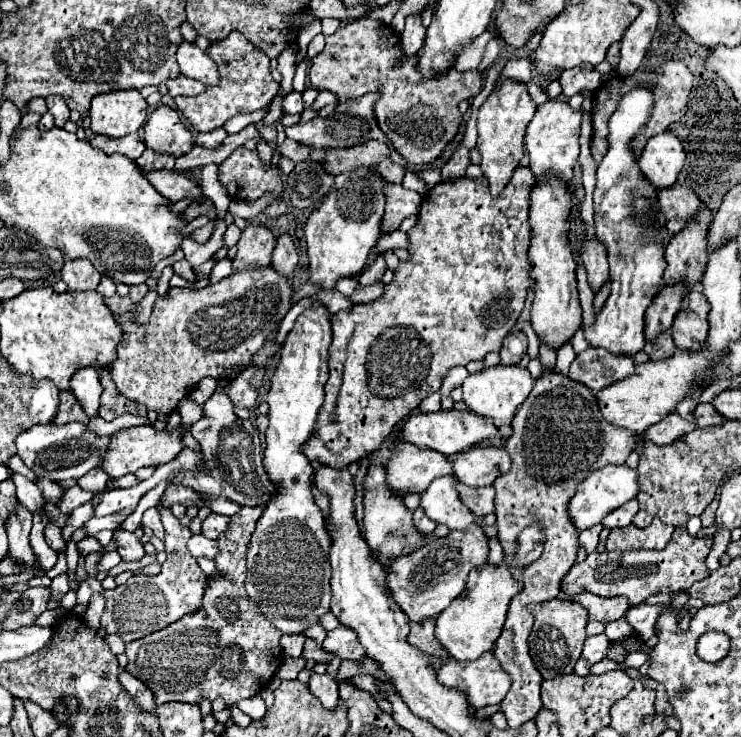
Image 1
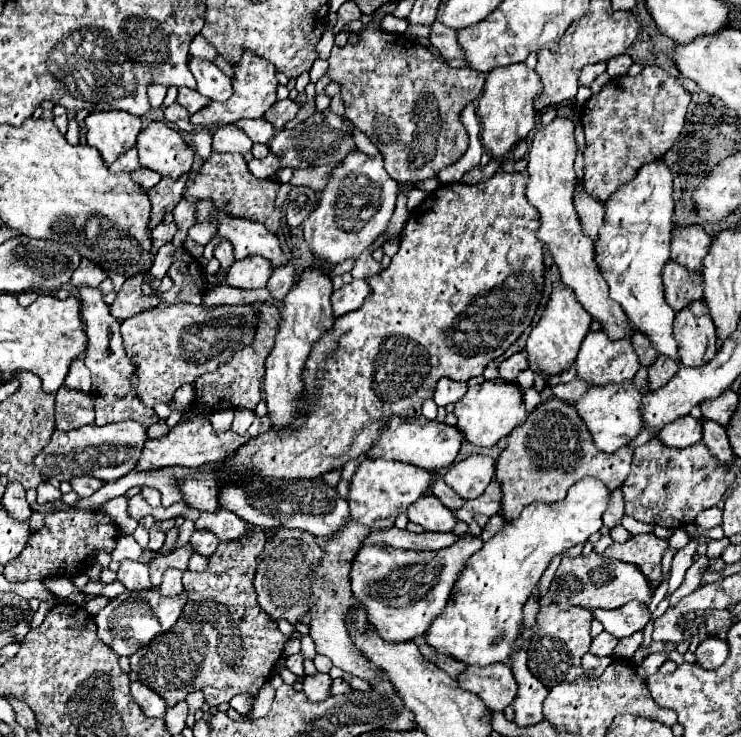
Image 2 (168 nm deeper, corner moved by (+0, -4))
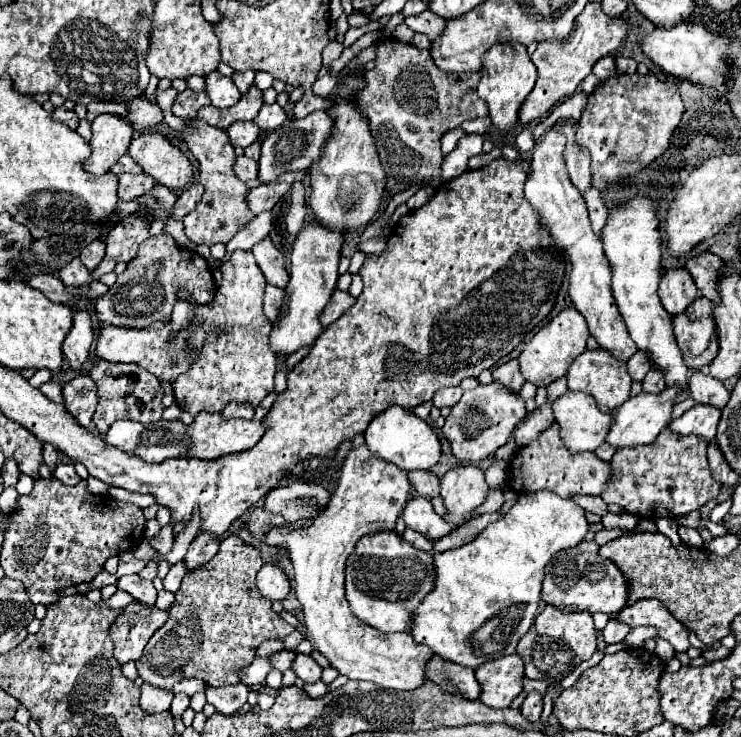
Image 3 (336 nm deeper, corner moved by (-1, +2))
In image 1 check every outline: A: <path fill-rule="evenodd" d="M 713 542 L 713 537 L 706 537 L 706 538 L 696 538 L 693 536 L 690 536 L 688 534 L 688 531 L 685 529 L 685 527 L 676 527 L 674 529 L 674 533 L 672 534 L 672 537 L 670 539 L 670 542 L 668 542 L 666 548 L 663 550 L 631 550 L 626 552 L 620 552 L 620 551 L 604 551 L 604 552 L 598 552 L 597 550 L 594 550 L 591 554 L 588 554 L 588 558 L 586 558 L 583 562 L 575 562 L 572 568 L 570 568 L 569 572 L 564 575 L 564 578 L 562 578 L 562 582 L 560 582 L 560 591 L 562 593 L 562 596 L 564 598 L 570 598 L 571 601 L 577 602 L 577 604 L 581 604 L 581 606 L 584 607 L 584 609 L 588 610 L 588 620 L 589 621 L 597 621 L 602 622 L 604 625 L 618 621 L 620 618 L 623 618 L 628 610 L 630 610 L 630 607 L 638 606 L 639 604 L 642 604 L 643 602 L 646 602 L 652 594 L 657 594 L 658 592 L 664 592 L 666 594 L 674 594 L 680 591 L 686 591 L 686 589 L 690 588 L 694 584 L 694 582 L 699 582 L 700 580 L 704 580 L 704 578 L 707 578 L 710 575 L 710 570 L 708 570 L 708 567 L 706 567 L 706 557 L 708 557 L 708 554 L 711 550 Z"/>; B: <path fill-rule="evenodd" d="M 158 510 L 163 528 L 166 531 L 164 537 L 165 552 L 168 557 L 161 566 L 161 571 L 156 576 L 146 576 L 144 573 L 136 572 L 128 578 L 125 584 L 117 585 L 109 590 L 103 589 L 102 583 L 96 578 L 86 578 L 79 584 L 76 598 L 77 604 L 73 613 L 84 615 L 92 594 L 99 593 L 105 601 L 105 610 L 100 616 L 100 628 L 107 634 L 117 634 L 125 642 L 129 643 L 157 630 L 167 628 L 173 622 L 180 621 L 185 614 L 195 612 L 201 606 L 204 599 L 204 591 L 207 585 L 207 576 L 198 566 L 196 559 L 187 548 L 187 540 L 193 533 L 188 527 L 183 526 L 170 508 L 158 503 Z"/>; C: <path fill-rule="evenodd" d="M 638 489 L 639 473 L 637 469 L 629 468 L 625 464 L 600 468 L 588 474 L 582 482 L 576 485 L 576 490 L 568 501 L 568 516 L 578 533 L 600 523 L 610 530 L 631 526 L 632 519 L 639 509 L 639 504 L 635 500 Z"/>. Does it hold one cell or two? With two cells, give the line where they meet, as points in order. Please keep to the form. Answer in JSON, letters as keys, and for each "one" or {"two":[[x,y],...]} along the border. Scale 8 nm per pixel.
{"A":{"two":[[570,598],[582,591],[595,593],[602,597],[623,595],[631,605]]},"B":"one","C":{"two":[[634,499],[625,501],[612,509],[602,519],[602,522]]}}

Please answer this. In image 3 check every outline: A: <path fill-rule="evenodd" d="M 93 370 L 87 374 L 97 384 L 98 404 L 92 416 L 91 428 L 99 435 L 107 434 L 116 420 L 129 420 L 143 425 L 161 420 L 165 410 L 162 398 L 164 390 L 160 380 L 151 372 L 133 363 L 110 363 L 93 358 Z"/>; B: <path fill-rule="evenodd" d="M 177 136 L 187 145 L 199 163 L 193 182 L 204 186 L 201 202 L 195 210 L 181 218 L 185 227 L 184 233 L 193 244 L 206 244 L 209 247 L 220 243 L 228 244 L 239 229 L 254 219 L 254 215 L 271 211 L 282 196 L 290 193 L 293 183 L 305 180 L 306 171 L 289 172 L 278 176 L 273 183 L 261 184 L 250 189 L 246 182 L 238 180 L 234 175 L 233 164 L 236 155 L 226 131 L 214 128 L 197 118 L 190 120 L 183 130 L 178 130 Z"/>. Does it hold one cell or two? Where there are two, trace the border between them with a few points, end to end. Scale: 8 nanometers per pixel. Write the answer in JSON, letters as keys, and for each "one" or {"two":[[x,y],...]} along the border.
{"A":"one","B":{"two":[[249,188],[245,192],[245,205],[254,214]]}}

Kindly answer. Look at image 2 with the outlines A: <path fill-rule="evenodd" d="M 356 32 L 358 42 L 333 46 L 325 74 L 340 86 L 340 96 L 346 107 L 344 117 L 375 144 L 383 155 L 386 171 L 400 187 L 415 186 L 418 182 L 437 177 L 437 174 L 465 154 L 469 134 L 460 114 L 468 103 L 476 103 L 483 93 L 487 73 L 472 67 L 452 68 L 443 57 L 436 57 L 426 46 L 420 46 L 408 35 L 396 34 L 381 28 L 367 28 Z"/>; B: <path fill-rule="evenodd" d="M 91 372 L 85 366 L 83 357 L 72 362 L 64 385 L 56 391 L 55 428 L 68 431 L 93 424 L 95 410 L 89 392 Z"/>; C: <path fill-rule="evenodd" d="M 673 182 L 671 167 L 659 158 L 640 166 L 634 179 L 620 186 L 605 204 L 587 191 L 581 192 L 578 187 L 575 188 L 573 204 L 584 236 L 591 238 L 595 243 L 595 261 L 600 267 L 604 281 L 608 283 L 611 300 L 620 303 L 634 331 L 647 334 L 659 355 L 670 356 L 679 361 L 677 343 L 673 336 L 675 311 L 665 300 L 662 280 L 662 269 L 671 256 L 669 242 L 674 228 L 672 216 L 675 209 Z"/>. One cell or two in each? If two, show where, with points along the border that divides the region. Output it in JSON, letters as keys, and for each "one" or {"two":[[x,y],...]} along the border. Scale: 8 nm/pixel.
{"A":"one","B":{"two":[[64,385],[72,389],[79,389],[88,394]]},"C":{"two":[[605,204],[603,226],[599,230],[595,243]]}}

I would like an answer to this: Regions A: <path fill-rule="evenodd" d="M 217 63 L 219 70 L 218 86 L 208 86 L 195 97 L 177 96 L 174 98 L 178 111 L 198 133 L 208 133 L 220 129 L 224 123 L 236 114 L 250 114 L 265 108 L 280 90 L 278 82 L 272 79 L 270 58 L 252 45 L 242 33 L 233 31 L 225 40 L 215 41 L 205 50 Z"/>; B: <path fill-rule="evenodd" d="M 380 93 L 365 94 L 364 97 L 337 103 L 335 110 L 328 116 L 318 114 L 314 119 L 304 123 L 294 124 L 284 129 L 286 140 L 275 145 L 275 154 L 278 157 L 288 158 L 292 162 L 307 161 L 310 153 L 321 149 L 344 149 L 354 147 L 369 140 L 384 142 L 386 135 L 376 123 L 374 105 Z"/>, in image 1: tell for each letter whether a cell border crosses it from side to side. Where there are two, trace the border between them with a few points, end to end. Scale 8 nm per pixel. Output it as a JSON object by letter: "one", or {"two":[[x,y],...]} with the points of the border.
{"A":"one","B":{"two":[[287,139],[294,139],[306,145],[312,151]]}}

